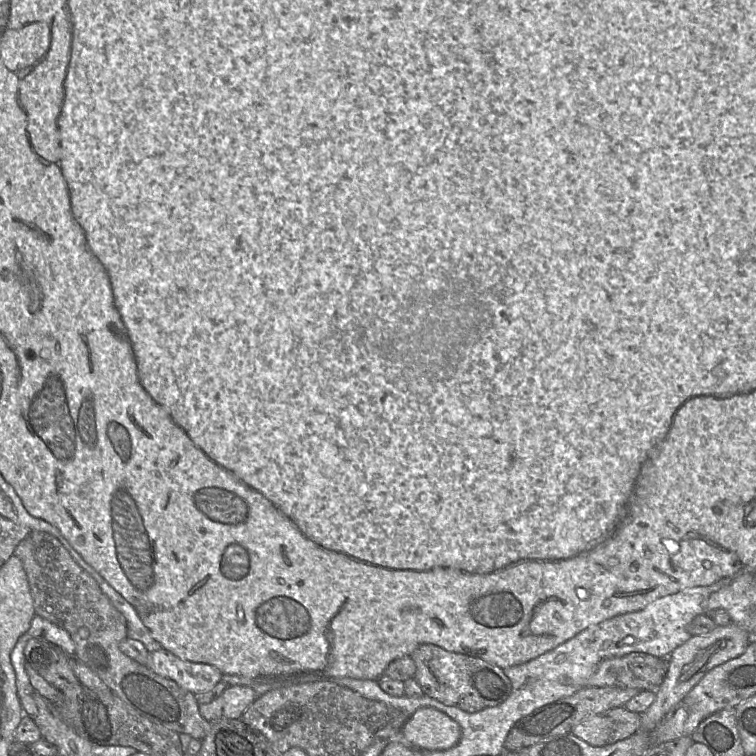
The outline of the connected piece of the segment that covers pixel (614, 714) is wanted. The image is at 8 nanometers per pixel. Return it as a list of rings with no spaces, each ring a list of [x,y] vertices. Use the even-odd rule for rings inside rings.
[[[620,706],[586,718],[570,732],[591,746],[601,747],[630,737],[640,726],[641,714]]]

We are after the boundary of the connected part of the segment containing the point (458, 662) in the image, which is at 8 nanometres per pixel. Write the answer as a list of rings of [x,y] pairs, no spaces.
[[[421,644],[410,655],[416,665],[414,678],[424,694],[439,702],[474,713],[503,703],[512,692],[504,669],[480,658],[447,651],[435,644]]]

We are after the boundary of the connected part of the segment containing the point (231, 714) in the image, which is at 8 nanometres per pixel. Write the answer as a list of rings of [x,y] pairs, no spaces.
[[[229,686],[215,700],[200,704],[199,712],[207,721],[240,719],[256,698],[256,692],[249,686]]]

